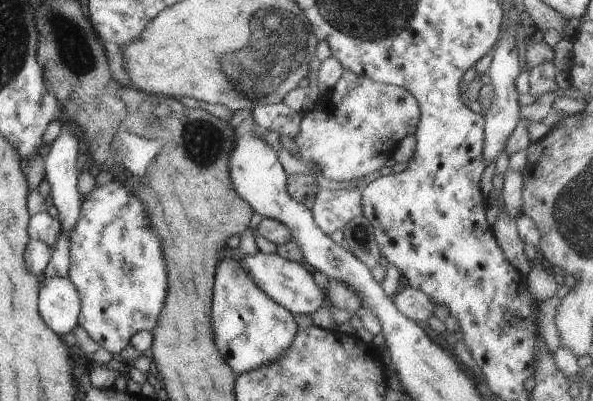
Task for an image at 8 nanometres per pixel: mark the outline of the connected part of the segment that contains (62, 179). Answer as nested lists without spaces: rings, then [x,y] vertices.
[[[61,124],[60,132],[49,148],[49,152],[44,158],[44,178],[50,184],[51,202],[54,204],[58,215],[60,228],[67,235],[75,226],[80,215],[83,195],[77,189],[77,168],[75,168],[75,160],[77,160],[77,143],[73,134],[69,134],[69,130]]]

